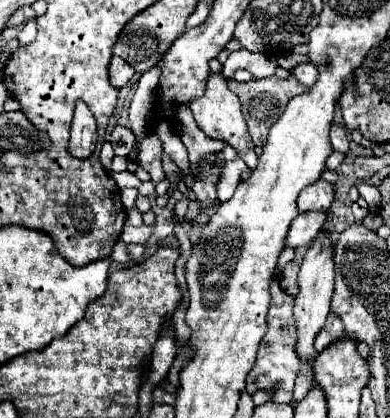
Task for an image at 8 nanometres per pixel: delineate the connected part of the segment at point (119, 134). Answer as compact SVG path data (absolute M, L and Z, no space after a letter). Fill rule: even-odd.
M116 126L116 128L112 130L112 134L110 134L110 142L112 142L112 146L114 146L116 156L124 156L124 158L126 158L126 156L132 152L132 148L138 144L134 132L132 132L130 128L126 128L126 126Z

